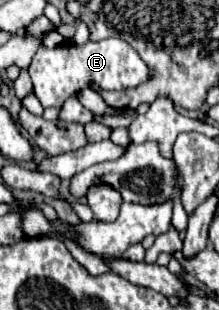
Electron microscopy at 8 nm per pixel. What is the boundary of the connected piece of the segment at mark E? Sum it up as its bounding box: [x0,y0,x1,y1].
[28,37,150,107]

